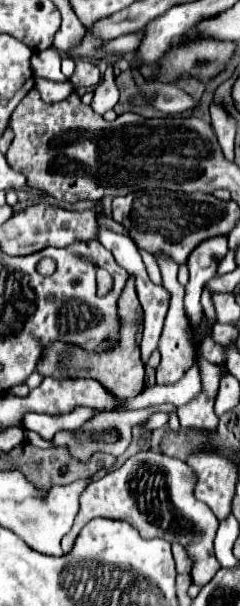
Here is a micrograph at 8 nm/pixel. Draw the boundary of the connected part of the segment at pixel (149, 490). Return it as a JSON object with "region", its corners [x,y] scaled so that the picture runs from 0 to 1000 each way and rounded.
{"region":[[[583,744],[542,754],[508,771],[458,777],[425,790],[392,794],[333,820],[333,843],[317,850],[308,870],[258,889],[258,906],[283,913],[308,889],[342,870],[392,853],[467,853],[550,863],[592,886],[675,886],[692,893],[758,896],[808,926],[800,962],[858,965],[892,946],[917,939],[908,922],[892,919],[892,883],[908,873],[908,856],[883,843],[808,820],[817,784],[800,774],[750,761],[692,754],[658,744]]]}

